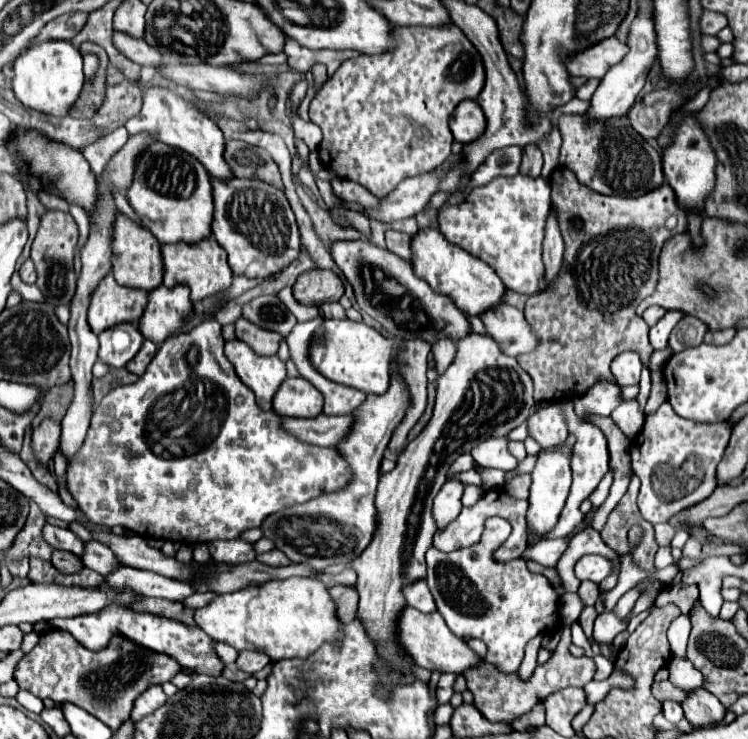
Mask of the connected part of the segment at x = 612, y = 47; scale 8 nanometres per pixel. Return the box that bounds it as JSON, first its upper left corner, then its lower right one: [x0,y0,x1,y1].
[566,37,628,79]

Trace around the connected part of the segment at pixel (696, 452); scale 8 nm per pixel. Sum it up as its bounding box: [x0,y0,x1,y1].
[630,403,732,525]

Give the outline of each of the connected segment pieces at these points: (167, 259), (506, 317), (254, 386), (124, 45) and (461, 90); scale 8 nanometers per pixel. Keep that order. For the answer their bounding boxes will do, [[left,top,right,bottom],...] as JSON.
[[162,237,232,301],[482,303,538,357],[224,339,286,409],[114,31,164,69],[308,23,484,199]]

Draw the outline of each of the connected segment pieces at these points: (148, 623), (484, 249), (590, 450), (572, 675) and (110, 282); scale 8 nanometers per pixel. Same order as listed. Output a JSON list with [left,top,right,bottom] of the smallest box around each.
[[50,605,224,675],[438,175,550,295],[548,409,610,539],[464,627,596,723],[88,273,146,335]]

